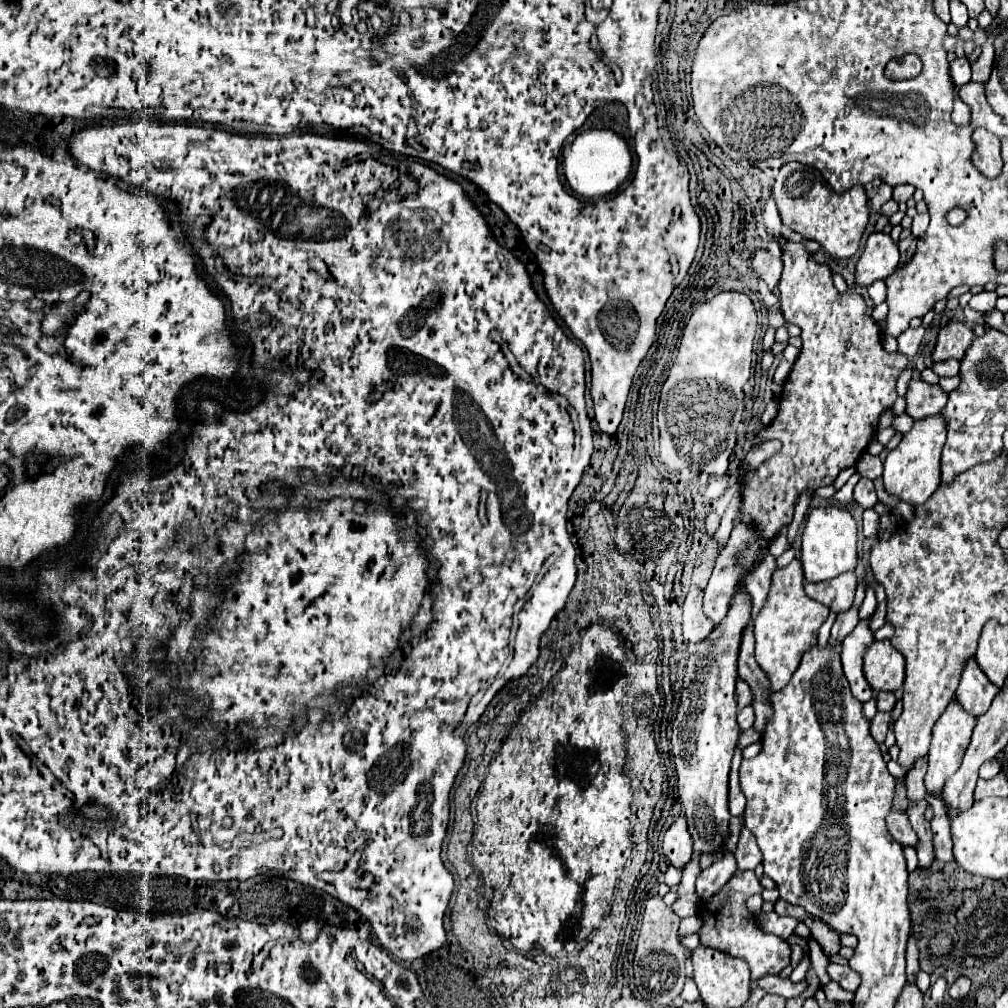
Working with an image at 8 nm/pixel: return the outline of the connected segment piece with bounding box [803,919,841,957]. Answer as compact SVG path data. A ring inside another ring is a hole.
M803 919L803 923L811 929L811 937L819 943L823 953L827 956L837 955L841 949L841 943L839 943L839 933L829 929L823 921L819 919Z

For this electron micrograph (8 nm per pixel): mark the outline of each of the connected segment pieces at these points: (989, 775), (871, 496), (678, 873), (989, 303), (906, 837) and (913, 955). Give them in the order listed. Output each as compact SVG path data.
M991 759L991 761L985 761L983 765L981 765L981 769L979 769L979 777L981 779L993 779L997 773L999 773L999 763L995 761L995 759Z
M861 479L857 485L855 485L855 491L853 491L853 497L855 501L861 505L861 507L873 507L877 503L877 495L875 495L875 489L873 489L873 481L871 479Z
M670 865L667 871L664 873L664 883L669 887L678 885L681 880L683 869L684 868L675 868Z
M981 291L977 295L971 297L969 307L981 313L989 313L995 309L995 301L997 301L997 293L989 293L989 291Z
M891 807L889 815L887 815L887 829L891 833L891 837L897 841L897 843L903 843L903 845L915 845L915 831L913 827L909 825L909 819L907 819L907 813L905 811L899 811L897 807Z
M913 931L909 933L907 949L909 949L909 955L905 955L905 961L907 961L907 977L913 983L915 973L919 971L919 947L917 947L917 937L913 935Z

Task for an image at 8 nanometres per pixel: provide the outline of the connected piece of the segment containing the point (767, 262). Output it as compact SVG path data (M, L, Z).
M757 249L753 255L753 273L757 277L761 277L769 289L775 289L779 283L779 275L783 271L783 263L779 257L773 257L769 251L765 249Z

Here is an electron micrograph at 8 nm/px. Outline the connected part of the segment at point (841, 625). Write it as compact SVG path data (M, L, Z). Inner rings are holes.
M849 607L847 611L839 613L839 617L835 619L833 623L833 629L831 629L831 637L829 641L831 643L841 643L853 629L855 625L859 623L859 617L857 617L857 607Z

